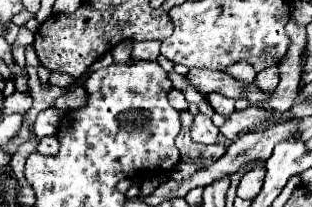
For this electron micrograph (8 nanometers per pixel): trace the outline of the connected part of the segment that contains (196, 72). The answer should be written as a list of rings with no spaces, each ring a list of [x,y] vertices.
[[[190,69],[186,79],[190,81],[192,87],[196,87],[204,97],[210,93],[222,93],[226,97],[246,97],[250,103],[260,103],[266,101],[268,95],[262,93],[256,85],[244,85],[224,71],[210,71],[210,69]]]

